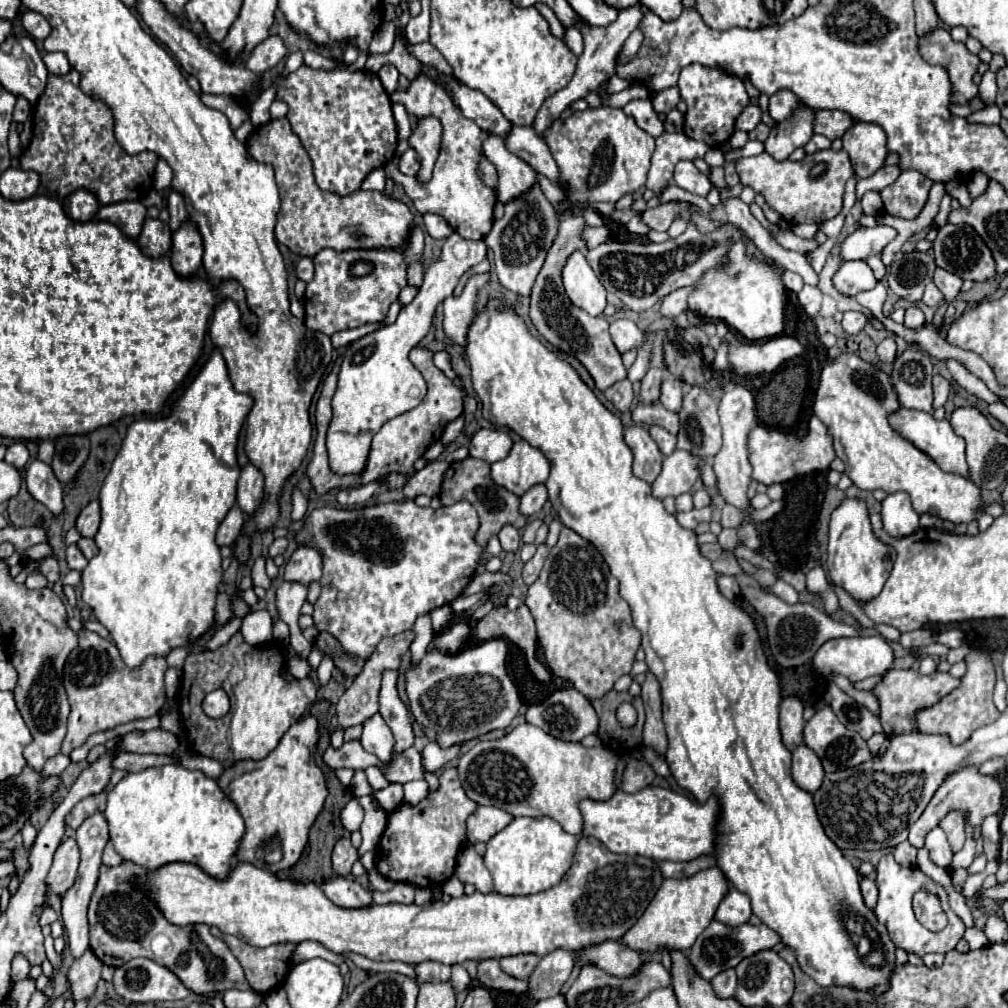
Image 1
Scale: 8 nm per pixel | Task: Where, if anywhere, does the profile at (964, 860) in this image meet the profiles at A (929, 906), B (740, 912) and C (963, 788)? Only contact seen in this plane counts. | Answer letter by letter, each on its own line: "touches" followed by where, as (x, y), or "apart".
A: apart
B: apart
C: touches (972, 825)

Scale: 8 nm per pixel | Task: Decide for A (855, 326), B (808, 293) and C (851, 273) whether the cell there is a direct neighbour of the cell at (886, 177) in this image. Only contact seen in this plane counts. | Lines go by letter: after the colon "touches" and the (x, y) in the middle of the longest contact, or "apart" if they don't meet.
A: apart
B: apart
C: apart

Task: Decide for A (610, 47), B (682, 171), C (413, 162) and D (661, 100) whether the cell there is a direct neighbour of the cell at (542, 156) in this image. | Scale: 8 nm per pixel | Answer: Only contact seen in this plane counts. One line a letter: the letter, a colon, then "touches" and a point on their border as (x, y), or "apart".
A: touches (536, 130)
B: apart
C: apart
D: apart

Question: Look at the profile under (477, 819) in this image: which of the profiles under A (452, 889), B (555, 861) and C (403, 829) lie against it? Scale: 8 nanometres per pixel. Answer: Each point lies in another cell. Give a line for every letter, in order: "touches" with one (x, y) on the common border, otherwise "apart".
A: apart
B: touches (501, 829)
C: touches (466, 822)

